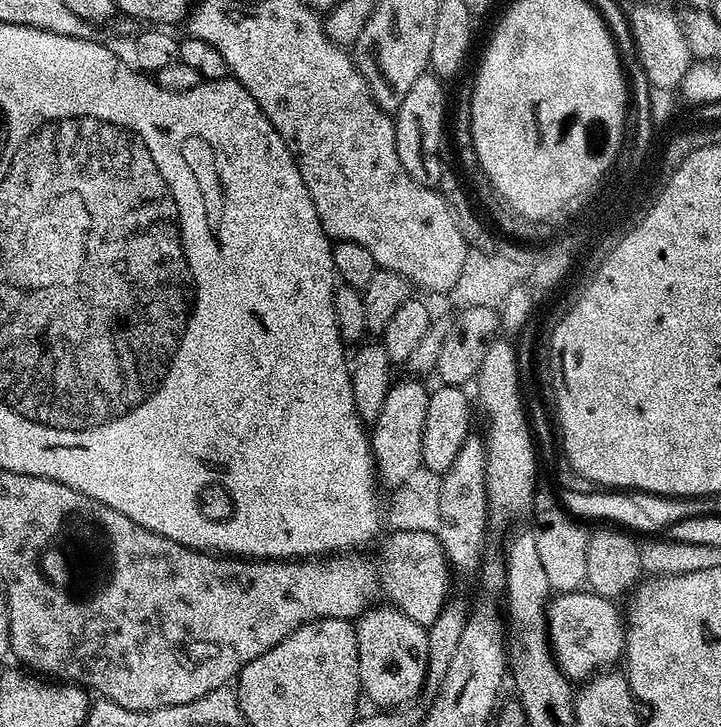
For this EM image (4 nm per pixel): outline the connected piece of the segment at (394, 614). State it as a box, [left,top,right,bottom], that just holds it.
[355,606,427,710]

